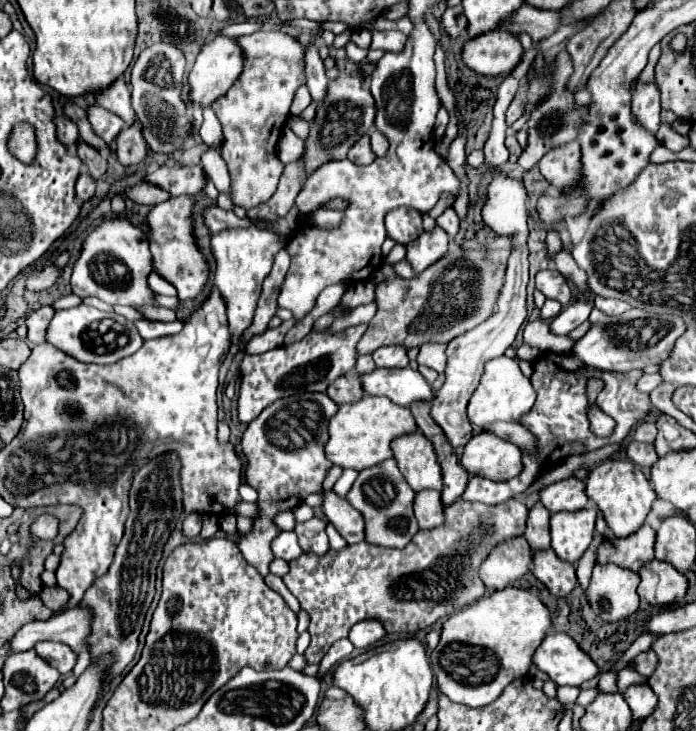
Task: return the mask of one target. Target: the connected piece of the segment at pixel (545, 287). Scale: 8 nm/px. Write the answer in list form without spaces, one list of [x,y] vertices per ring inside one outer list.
[[[550,266],[550,268],[536,274],[536,288],[546,298],[558,300],[562,306],[566,306],[570,302],[570,296],[572,296],[566,278],[562,278],[562,274],[558,274],[558,270],[554,266]]]

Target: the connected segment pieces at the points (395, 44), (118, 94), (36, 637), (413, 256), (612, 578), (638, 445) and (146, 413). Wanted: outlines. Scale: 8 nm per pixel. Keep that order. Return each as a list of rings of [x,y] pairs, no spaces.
[[[394,30],[394,32],[372,32],[372,46],[370,48],[380,48],[380,50],[390,50],[390,52],[400,52],[404,48],[406,34]]]
[[[118,78],[110,88],[106,88],[98,98],[98,104],[112,114],[118,114],[128,126],[134,124],[134,110],[130,106],[130,90],[126,88],[124,78]]]
[[[76,606],[52,616],[50,620],[30,622],[22,626],[14,636],[10,650],[12,652],[32,650],[34,644],[40,640],[60,640],[64,644],[70,644],[70,648],[78,656],[78,662],[72,670],[72,674],[78,678],[90,664],[90,656],[86,654],[86,642],[84,642],[88,634],[90,634],[90,614],[88,610]]]
[[[434,226],[432,232],[424,232],[406,248],[408,262],[416,272],[422,272],[448,252],[448,234],[440,226]]]
[[[594,566],[588,586],[588,602],[592,610],[606,622],[618,622],[638,610],[638,574],[620,566]]]
[[[630,442],[628,444],[628,458],[638,464],[640,468],[652,468],[654,462],[658,460],[658,454],[654,450],[654,444],[644,444],[644,442]]]
[[[210,294],[208,300],[204,302],[204,306],[184,324],[184,330],[176,336],[166,336],[166,338],[156,338],[156,340],[146,340],[144,346],[140,348],[142,352],[136,352],[128,358],[124,358],[122,362],[116,362],[112,366],[98,366],[98,364],[82,364],[78,360],[74,360],[72,356],[64,354],[62,350],[50,346],[50,344],[40,344],[32,348],[30,358],[22,364],[18,376],[20,376],[20,394],[22,394],[22,402],[24,405],[24,426],[20,432],[20,440],[28,442],[28,440],[36,440],[36,438],[50,438],[50,436],[62,436],[66,434],[66,430],[92,430],[94,426],[102,426],[108,422],[116,422],[116,420],[128,420],[132,424],[138,424],[138,428],[142,430],[142,461],[136,462],[135,471],[139,469],[141,464],[148,462],[150,458],[162,456],[166,452],[178,452],[180,458],[180,482],[182,482],[182,506],[184,506],[184,514],[216,514],[216,516],[238,516],[236,506],[238,502],[242,502],[238,488],[242,484],[242,460],[236,454],[234,446],[228,444],[220,444],[218,436],[216,436],[216,390],[218,390],[218,368],[226,356],[230,348],[230,332],[228,332],[228,320],[226,320],[226,306],[220,300],[220,294]]]

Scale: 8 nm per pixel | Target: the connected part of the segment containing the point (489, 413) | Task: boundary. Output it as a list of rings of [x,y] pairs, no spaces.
[[[500,356],[500,358],[492,358],[484,364],[484,374],[466,406],[466,412],[468,412],[468,420],[480,428],[484,428],[486,424],[496,422],[496,420],[518,422],[520,416],[526,414],[534,406],[534,400],[536,400],[536,392],[534,392],[530,380],[520,372],[518,360]]]

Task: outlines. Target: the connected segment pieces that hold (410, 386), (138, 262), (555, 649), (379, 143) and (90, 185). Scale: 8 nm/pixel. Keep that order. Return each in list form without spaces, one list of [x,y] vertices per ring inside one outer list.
[[[374,368],[372,372],[362,374],[360,382],[366,394],[386,396],[400,406],[410,406],[418,400],[430,402],[430,398],[434,398],[430,384],[412,368]]]
[[[112,218],[102,222],[82,246],[82,254],[74,264],[72,272],[72,292],[80,298],[96,296],[110,306],[122,304],[132,308],[154,306],[154,292],[148,286],[148,274],[152,272],[152,254],[148,248],[148,238],[126,218]]]
[[[548,632],[532,658],[534,666],[558,686],[580,686],[598,674],[598,666],[566,632]]]
[[[374,130],[370,135],[371,148],[377,157],[382,157],[388,150],[388,144],[386,144],[386,137],[378,130]]]
[[[82,172],[80,178],[78,178],[78,182],[76,182],[76,198],[78,198],[78,202],[84,204],[84,202],[88,202],[90,198],[94,198],[94,194],[96,194],[96,184],[94,184],[94,180],[90,178],[88,172]]]

